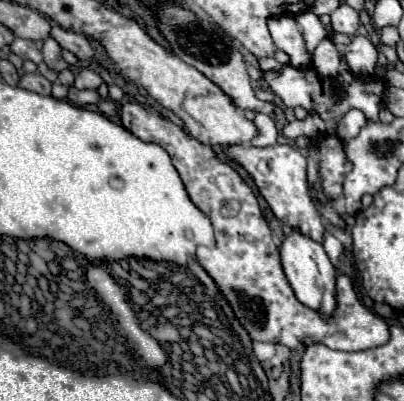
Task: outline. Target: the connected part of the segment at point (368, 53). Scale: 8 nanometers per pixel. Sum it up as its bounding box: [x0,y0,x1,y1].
[345,36,377,78]

